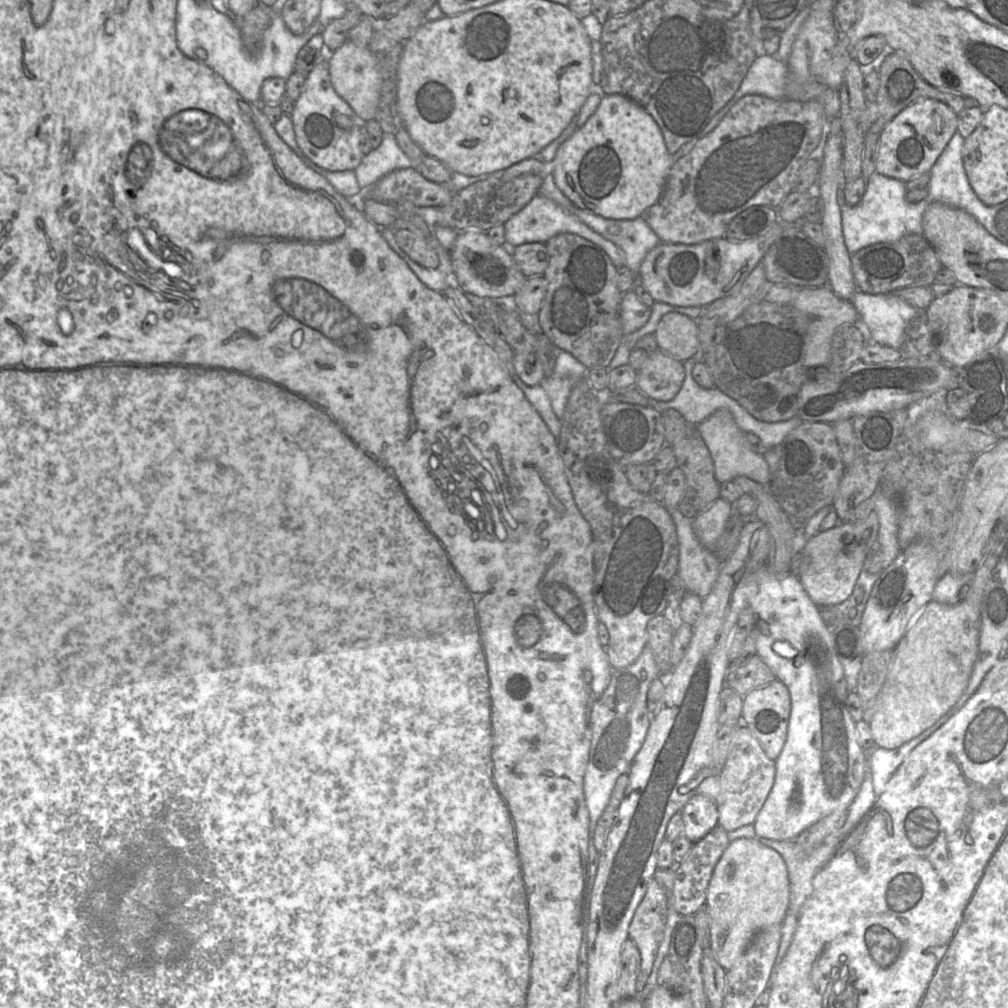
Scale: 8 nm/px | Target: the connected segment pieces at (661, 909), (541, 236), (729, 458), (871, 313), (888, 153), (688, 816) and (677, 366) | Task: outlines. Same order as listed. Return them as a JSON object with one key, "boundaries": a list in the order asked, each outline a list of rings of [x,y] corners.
{"boundaries":[[[[652,877],[629,926],[629,939],[640,954],[637,988],[643,989],[652,971],[667,924],[670,893]]],[[[536,194],[523,209],[509,218],[503,226],[505,241],[513,247],[532,242],[545,244],[558,234],[572,233],[598,245],[610,257],[616,268],[617,266],[626,266],[624,251],[621,248],[589,228],[575,215],[566,212],[562,207],[540,194]]],[[[719,409],[697,425],[714,462],[715,477],[720,484],[731,482],[738,476],[769,487],[771,473],[763,456],[751,449],[745,433],[738,427],[732,414],[726,409]]],[[[856,291],[851,299],[851,303],[856,308],[860,320],[869,328],[871,340],[899,350],[904,342],[905,332],[909,323],[925,310],[918,310],[904,301],[895,293],[868,294]]],[[[917,99],[900,111],[882,130],[879,137],[876,172],[907,182],[929,173],[952,136],[957,132],[958,115],[935,99]]],[[[703,795],[693,796],[682,808],[683,835],[692,843],[699,841],[718,825],[715,800]]],[[[661,349],[648,353],[647,360],[638,370],[637,388],[652,399],[673,400],[685,379],[684,363]]]]}

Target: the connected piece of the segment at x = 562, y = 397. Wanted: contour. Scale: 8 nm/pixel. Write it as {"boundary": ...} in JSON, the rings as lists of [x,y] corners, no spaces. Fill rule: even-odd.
{"boundary":[[[557,351],[552,373],[545,376],[540,386],[546,391],[554,413],[563,417],[567,400],[574,385],[584,377],[588,368],[579,362],[571,353]]]}

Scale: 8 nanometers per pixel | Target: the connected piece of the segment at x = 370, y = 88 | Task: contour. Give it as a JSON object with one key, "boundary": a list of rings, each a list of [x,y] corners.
{"boundary":[[[348,40],[335,51],[330,53],[327,52],[327,57],[329,58],[330,81],[334,90],[350,105],[361,120],[364,122],[374,120],[377,113],[382,87],[382,78],[376,56],[371,52],[368,46],[360,47],[354,42]]]}

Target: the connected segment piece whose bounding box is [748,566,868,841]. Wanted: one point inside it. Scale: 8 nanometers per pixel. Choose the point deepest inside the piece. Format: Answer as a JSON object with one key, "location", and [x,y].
{"location":[821,767]}

